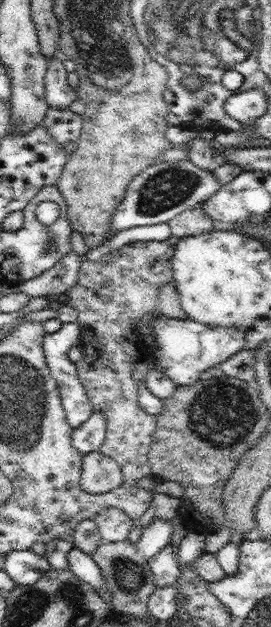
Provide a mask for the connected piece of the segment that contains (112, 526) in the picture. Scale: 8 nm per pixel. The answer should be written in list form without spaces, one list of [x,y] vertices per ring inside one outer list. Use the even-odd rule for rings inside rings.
[[[115,507],[102,510],[92,520],[95,520],[99,527],[103,542],[121,542],[127,540],[130,530],[136,524],[128,514]]]

